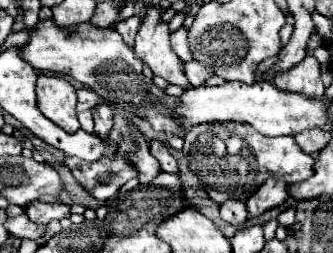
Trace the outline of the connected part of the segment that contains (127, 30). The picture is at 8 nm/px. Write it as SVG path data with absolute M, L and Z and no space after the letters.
M133 16L133 18L127 18L127 20L123 20L123 22L119 22L119 24L115 26L115 30L121 34L123 42L125 42L129 48L133 48L135 34L137 34L137 30L139 30L139 24L141 24L141 18L139 18L139 16Z

